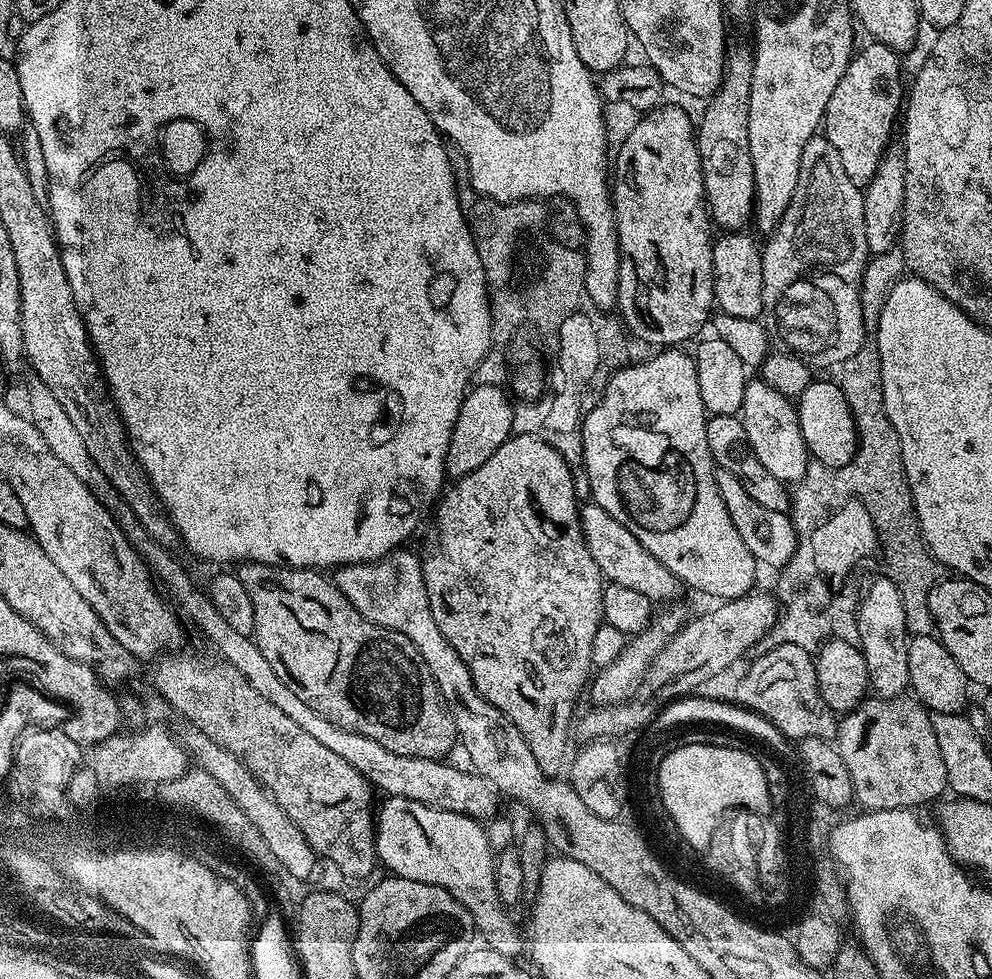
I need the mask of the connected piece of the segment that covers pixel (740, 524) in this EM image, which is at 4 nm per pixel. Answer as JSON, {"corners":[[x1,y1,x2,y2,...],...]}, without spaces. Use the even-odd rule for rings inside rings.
{"corners":[[716,468,716,485,718,494,722,494,722,502,726,502,730,522,734,522,734,530,738,530,742,542,746,542,746,550,750,550,752,557,761,565,769,564,775,570,783,569,794,558,796,550,796,532,791,515,769,510,759,502,754,502,754,498,746,494,746,486,742,486,736,475,725,468]]}

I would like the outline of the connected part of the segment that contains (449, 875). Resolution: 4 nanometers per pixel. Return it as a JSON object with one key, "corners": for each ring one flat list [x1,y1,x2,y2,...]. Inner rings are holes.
{"corners":[[397,796,387,797,383,801,385,804,379,805,378,811,375,813,376,818,376,854,381,865,384,864,388,867,387,871,394,876,401,876,402,878,410,878,414,882,426,882,427,884,433,884,438,886,442,890,446,890,454,898,458,898,458,902,462,902,462,906,466,906,466,910,470,910,470,914,474,918,476,923,476,931,482,937,483,943,494,949,498,954,503,956,511,956,513,958,520,958,520,955,525,955,526,952,526,936,520,933,518,925,512,921,512,916,509,909,498,898,498,890,496,889,496,865,497,861,494,859,494,853,490,848,489,842,487,842,487,830,485,825,479,820,475,820,472,816,466,814,454,814,450,810,442,810,441,808,435,808,434,806,426,806,422,802,414,802,410,798,398,798]]}

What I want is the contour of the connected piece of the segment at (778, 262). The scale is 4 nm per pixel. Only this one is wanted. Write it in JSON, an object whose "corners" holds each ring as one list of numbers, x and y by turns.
{"corners":[[822,134,806,142,798,170,798,186,794,186,794,198,786,206,780,224,767,237,768,245,762,248,762,298,764,299,763,323,771,339,781,349,799,356,813,369,839,366,846,362,866,342,864,308,860,304,860,280,864,265,870,259,866,246,864,225,864,194,861,185,850,182,850,174,842,167,838,150]]}

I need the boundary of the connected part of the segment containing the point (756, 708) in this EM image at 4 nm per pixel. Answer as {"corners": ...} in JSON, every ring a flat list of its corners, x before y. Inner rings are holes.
{"corners":[[780,645,747,667,744,677,736,684,736,704,763,716,792,742,806,738,831,741,835,737,838,716,826,706,818,690,813,653,796,645]]}

